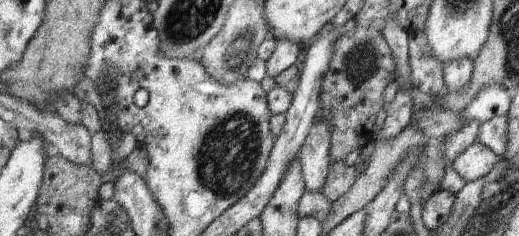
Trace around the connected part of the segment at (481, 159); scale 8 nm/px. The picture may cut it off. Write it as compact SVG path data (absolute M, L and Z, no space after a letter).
M476 142L473 145L469 145L465 151L461 151L455 157L451 168L466 183L472 183L477 179L481 179L481 177L485 177L500 159L491 149Z

